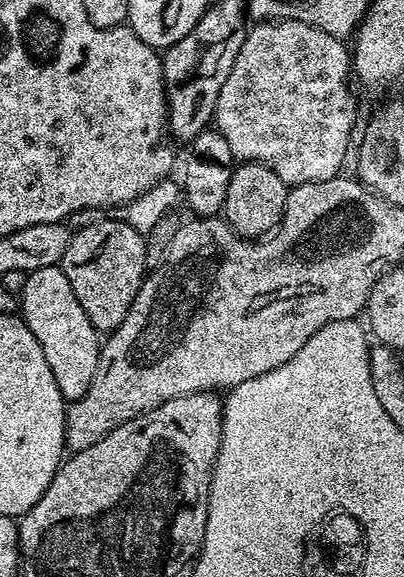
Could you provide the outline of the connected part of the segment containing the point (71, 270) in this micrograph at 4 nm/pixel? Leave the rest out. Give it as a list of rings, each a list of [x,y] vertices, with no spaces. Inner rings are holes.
[[[99,220],[93,222],[81,230],[77,229],[70,235],[67,250],[64,251],[60,267],[71,283],[75,298],[79,300],[79,306],[86,311],[91,324],[98,333],[108,334],[122,324],[123,318],[130,310],[131,302],[135,294],[141,289],[142,282],[147,275],[145,266],[146,242],[145,236],[135,228],[131,228],[127,220]]]

